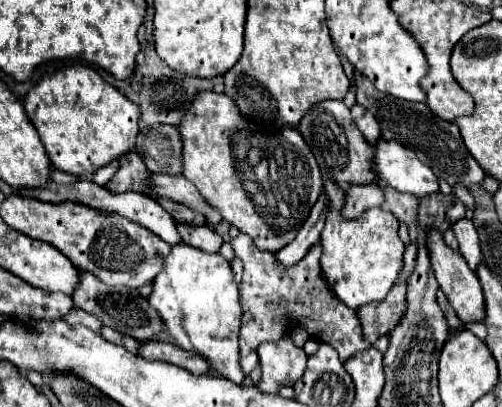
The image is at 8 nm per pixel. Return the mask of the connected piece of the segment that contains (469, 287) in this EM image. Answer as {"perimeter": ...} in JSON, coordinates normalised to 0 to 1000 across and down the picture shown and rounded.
{"perimeter":[[[855,568],[855,587],[847,587],[847,597],[855,597],[855,636],[863,646],[863,666],[871,681],[871,695],[878,705],[878,715],[890,725],[898,754],[906,759],[906,769],[914,774],[914,784],[922,794],[934,789],[962,789],[966,774],[966,744],[962,744],[962,715],[954,700],[950,676],[930,656],[922,627],[906,612],[898,612],[886,592],[882,592],[882,572],[878,568]]]}

